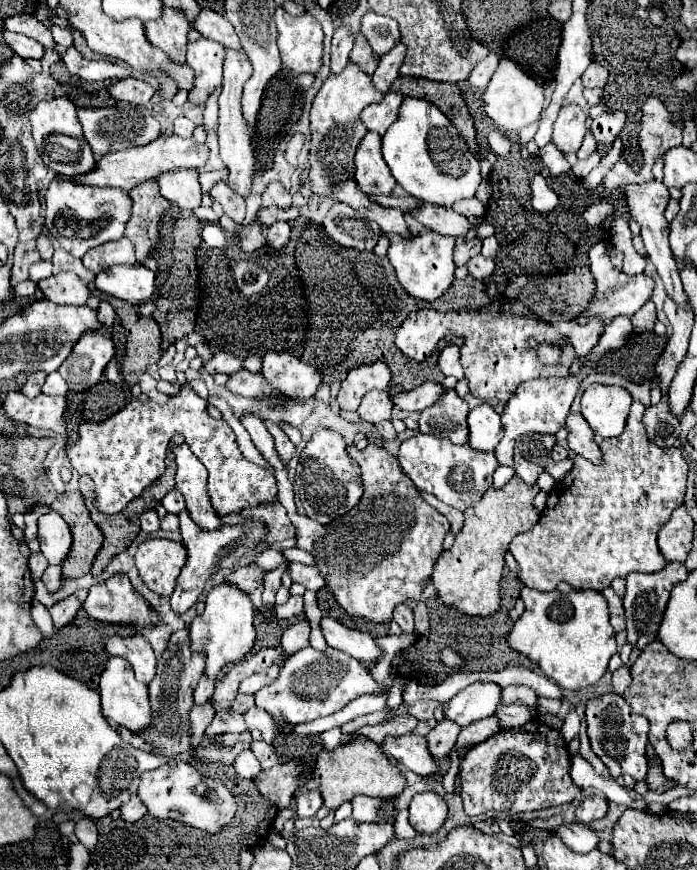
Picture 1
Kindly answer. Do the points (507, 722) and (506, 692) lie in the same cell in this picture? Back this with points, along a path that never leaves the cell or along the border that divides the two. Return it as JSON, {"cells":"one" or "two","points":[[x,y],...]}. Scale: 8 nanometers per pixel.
{"cells":"two","points":[[500,704],[520,704],[522,706],[536,707]]}

